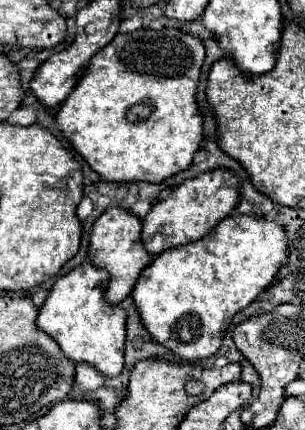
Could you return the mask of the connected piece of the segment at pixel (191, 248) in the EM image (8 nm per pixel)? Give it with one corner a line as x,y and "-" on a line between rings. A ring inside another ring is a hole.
250,214
224,218
208,236
158,254
142,272
132,298
148,334
184,360
214,356
234,314
252,304
288,260
282,224

